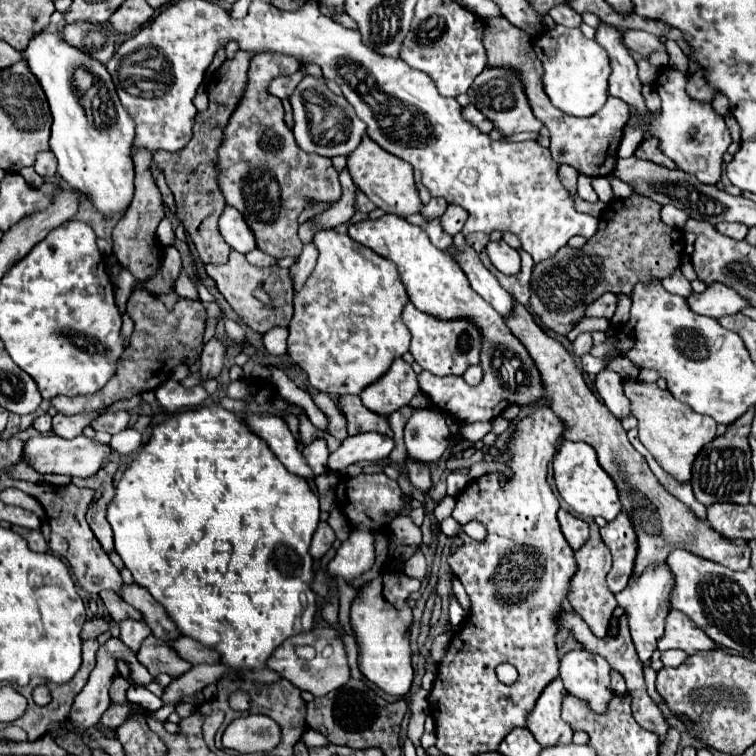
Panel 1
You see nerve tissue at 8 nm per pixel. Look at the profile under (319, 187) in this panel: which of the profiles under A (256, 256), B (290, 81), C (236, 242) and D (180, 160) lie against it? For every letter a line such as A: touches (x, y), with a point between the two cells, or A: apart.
A: touches (266, 253)
B: touches (279, 76)
C: touches (245, 221)
D: touches (222, 134)

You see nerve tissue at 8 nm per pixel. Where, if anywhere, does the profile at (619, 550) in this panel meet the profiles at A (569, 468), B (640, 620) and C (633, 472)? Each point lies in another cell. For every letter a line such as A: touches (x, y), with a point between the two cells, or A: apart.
A: touches (615, 516)
B: touches (624, 589)
C: touches (635, 541)

